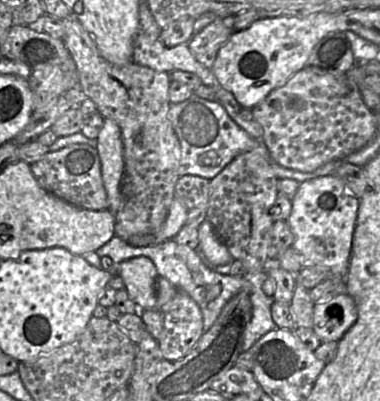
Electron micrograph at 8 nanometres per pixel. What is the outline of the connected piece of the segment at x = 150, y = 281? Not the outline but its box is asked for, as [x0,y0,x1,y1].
[117,256,158,309]

